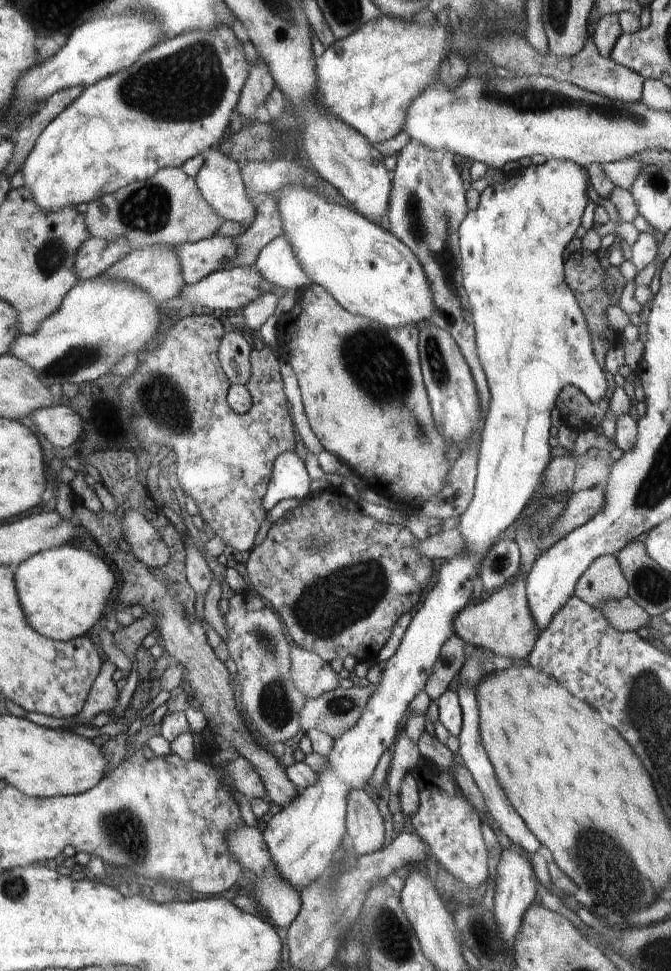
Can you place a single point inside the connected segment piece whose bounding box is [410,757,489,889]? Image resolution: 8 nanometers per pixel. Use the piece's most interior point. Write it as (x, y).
(446, 821)

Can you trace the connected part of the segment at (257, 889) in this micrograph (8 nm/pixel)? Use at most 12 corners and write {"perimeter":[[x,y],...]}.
{"perimeter":[[239,827],[231,855],[255,876],[252,896],[276,926],[300,912],[300,891],[277,873],[263,833]]}

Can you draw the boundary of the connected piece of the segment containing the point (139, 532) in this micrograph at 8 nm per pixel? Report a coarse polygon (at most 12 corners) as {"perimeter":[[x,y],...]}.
{"perimeter":[[136,509],[121,518],[133,555],[150,568],[169,561],[159,532]]}

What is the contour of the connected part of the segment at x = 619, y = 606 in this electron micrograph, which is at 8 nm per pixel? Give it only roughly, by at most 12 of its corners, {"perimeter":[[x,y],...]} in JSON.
{"perimeter":[[629,596],[608,599],[601,611],[622,632],[646,628],[651,616]]}

